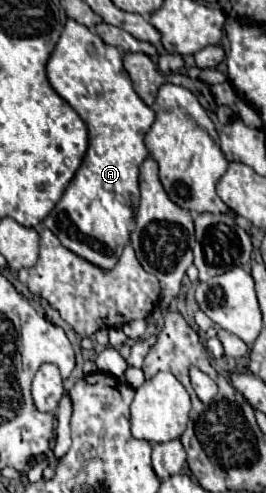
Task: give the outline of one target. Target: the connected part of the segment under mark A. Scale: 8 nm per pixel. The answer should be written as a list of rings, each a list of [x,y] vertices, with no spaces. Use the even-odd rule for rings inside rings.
[[[73,19],[67,21],[49,57],[47,77],[51,87],[85,121],[89,129],[89,149],[59,205],[43,219],[43,225],[79,257],[103,269],[113,269],[135,227],[139,167],[149,155],[143,137],[155,121],[155,111],[135,93],[123,69],[121,51],[105,45],[97,33]]]

